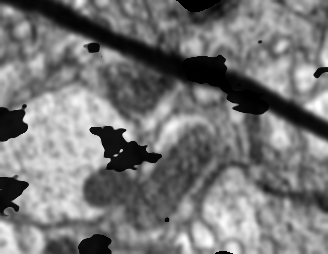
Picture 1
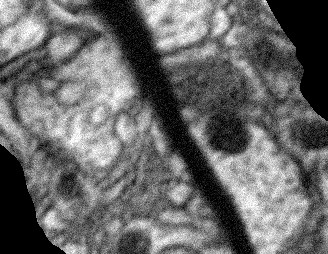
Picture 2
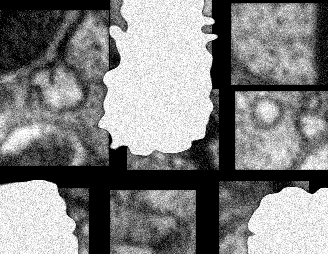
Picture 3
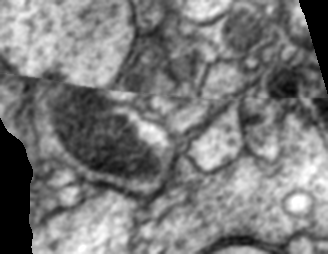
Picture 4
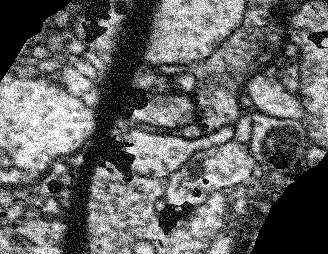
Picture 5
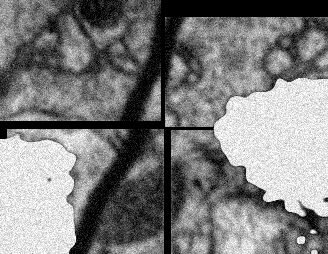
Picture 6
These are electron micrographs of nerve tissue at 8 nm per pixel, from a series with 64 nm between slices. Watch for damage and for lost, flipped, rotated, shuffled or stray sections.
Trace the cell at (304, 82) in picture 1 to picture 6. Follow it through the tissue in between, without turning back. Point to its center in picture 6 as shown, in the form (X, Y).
(277, 61)

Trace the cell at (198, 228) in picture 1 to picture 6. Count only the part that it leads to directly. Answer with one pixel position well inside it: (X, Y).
(202, 247)

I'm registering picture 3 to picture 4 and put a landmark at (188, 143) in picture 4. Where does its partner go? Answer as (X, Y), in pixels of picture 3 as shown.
(43, 108)

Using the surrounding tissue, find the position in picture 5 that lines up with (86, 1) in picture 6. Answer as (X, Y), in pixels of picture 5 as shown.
(298, 138)

